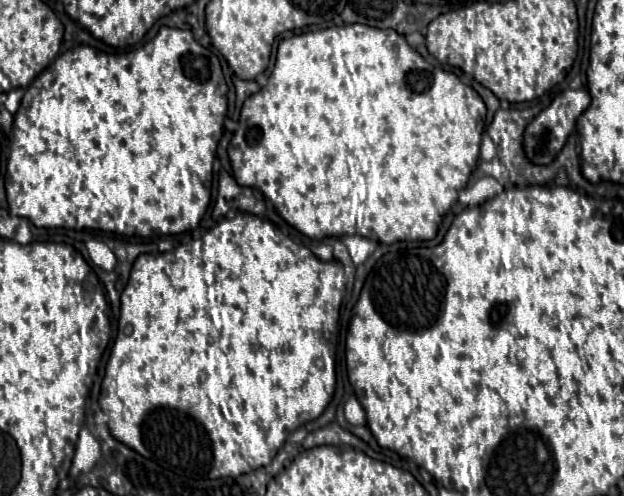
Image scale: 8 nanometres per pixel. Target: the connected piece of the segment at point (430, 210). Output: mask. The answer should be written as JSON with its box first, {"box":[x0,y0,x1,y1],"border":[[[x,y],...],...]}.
{"box":[228,23,486,245],"border":[[[358,23],[344,27],[330,27],[330,29],[292,35],[280,41],[276,53],[276,65],[268,79],[268,85],[244,101],[238,121],[240,123],[238,131],[234,133],[228,145],[228,157],[238,185],[262,191],[262,195],[274,203],[276,211],[286,223],[290,223],[294,229],[312,239],[360,235],[386,245],[396,241],[430,241],[438,235],[444,213],[456,201],[458,187],[460,191],[466,187],[470,173],[474,171],[479,161],[484,117],[486,117],[486,105],[472,87],[464,85],[454,73],[432,67],[396,31],[374,29]]]}

